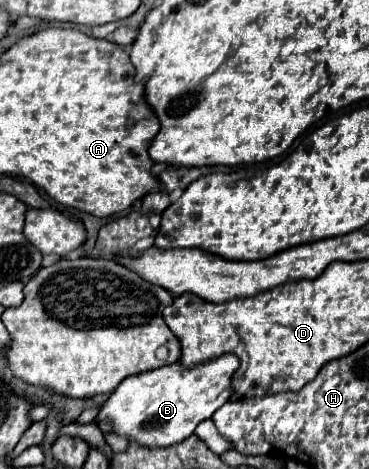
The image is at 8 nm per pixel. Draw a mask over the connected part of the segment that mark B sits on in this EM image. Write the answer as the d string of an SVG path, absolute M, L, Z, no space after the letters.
M226 353L226 355L220 355L212 361L208 361L208 363L200 363L198 367L184 367L182 363L174 363L174 365L164 365L164 367L152 369L146 373L132 375L116 387L112 397L100 409L96 421L110 419L116 435L124 435L128 439L134 439L144 447L170 447L170 445L180 443L182 439L190 437L200 421L210 419L230 399L232 375L236 373L238 367L240 367L240 361L236 359L236 355Z

